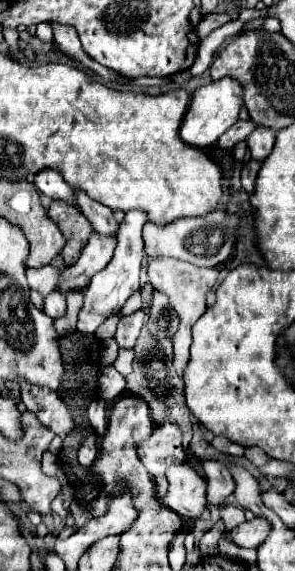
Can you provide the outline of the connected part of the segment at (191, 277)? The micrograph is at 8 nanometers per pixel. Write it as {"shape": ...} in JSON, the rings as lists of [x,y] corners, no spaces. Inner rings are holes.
{"shape":[[[150,258],[148,262],[148,278],[150,284],[164,292],[170,298],[170,306],[176,310],[180,318],[180,328],[174,336],[174,368],[180,378],[184,378],[184,368],[188,366],[188,356],[190,356],[190,344],[192,344],[192,326],[196,320],[206,312],[206,294],[212,290],[218,278],[216,268],[200,268],[190,262],[182,262],[176,258]]]}

